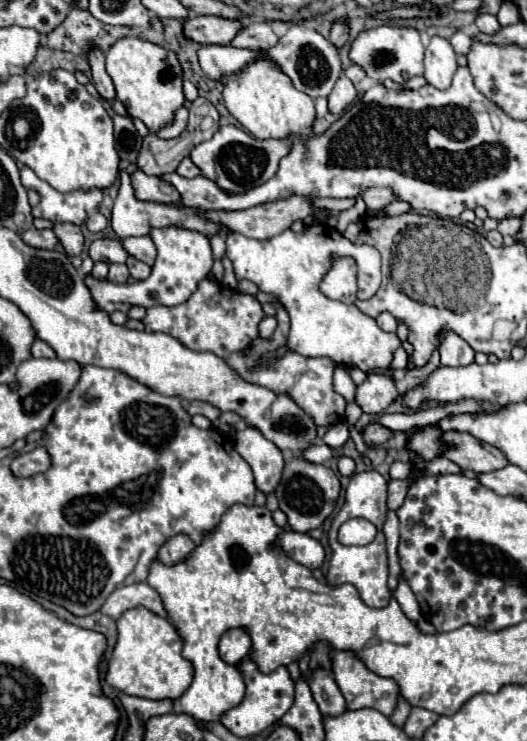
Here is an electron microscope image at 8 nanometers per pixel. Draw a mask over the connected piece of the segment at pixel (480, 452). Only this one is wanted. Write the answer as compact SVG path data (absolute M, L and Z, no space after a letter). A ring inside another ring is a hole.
M447 431L443 433L443 441L447 443L447 451L443 453L443 457L451 459L463 469L471 469L475 473L489 473L509 465L505 455L497 451L497 447L489 447L489 443L481 443L469 433Z

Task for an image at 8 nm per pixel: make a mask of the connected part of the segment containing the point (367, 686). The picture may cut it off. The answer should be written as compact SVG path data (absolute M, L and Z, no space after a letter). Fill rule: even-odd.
M331 651L331 661L333 661L333 677L351 711L373 707L387 717L393 715L393 711L397 707L397 699L399 699L399 689L393 679L383 679L383 677L371 673L359 659L355 659L353 653L347 653L347 651Z

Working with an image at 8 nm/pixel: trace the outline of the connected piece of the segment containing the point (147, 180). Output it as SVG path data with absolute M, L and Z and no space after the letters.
M133 171L131 183L133 183L137 199L167 203L167 205L175 205L179 201L177 191L169 183L163 183L159 177L149 177L141 171Z

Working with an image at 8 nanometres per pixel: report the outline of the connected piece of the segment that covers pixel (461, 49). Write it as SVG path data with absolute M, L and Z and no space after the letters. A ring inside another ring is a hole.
M457 31L457 33L449 39L449 43L453 45L453 49L455 49L457 55L465 55L465 53L469 51L469 47L471 47L471 37L467 37L463 31Z

